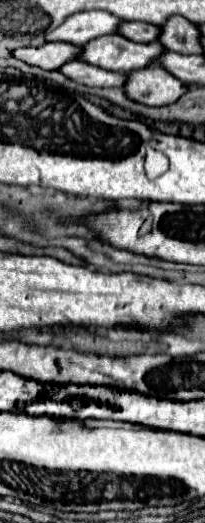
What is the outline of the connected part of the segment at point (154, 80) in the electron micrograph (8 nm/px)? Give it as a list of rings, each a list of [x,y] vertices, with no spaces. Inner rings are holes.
[[[147,66],[127,74],[123,92],[129,100],[145,106],[167,106],[185,94],[187,86],[157,66]]]

